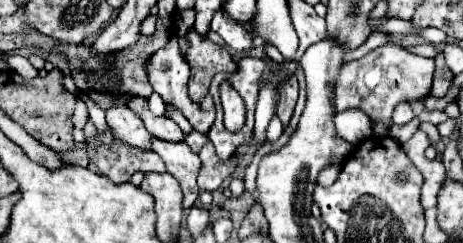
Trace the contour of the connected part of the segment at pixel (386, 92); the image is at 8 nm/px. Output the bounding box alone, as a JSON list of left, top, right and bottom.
[336,44,434,132]

